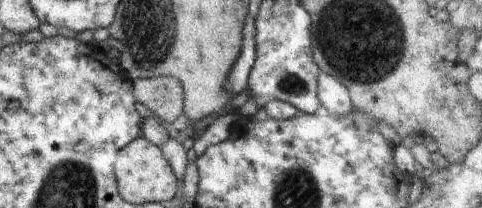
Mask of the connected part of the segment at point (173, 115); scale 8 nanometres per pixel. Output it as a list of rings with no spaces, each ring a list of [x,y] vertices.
[[[132,79],[132,93],[136,102],[155,113],[161,122],[172,123],[184,116],[183,86],[177,79]]]

